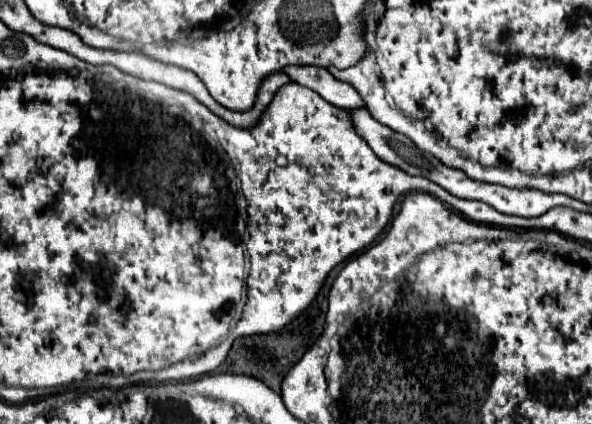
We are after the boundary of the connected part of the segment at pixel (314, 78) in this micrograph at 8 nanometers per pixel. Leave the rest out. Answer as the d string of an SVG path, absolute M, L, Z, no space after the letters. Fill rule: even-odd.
M287 66L285 72L289 74L289 78L293 82L315 90L321 98L325 98L327 102L331 102L339 108L347 108L347 110L365 108L365 102L359 96L359 92L353 86L349 86L347 82L333 78L333 74L329 74L329 70L321 70L315 66Z

